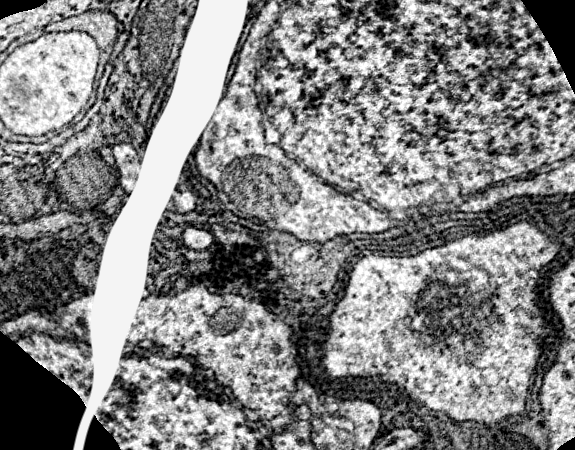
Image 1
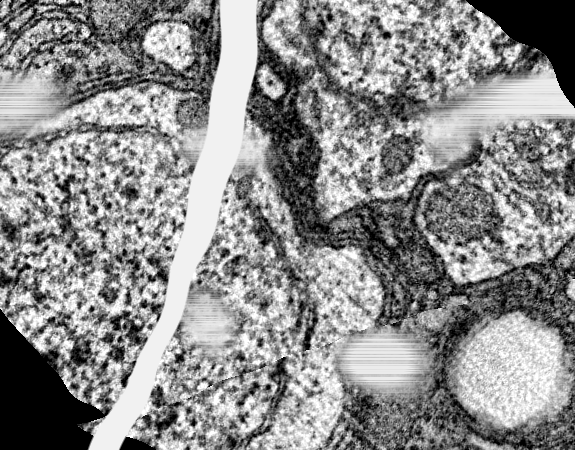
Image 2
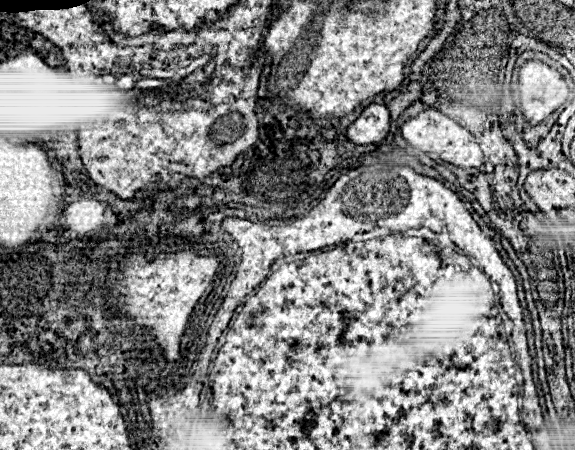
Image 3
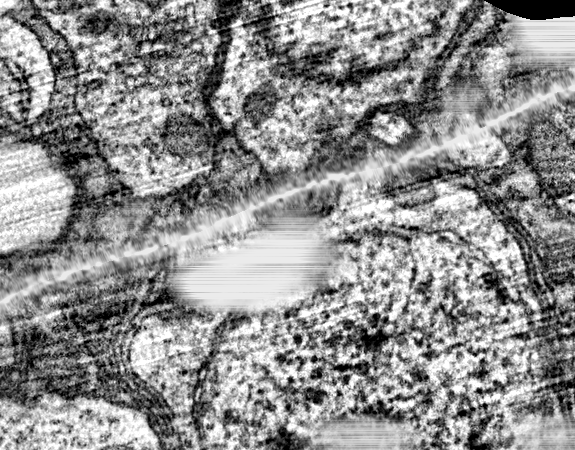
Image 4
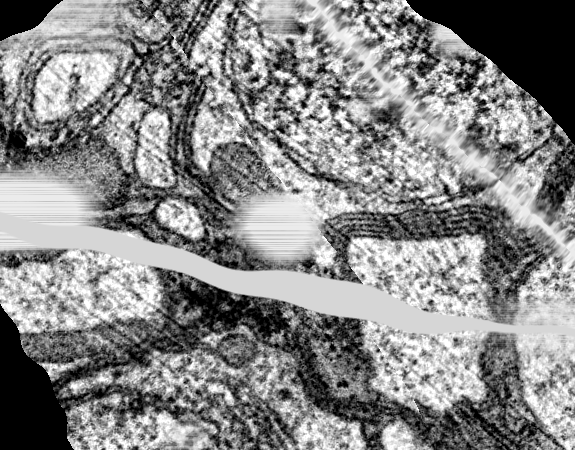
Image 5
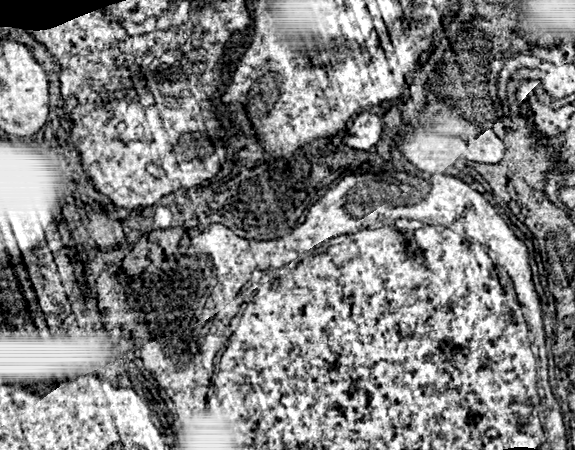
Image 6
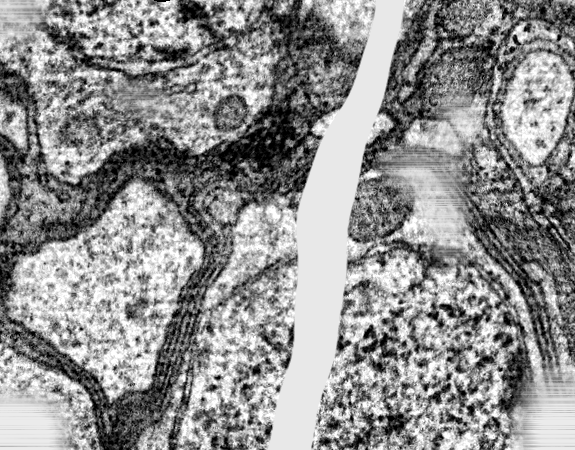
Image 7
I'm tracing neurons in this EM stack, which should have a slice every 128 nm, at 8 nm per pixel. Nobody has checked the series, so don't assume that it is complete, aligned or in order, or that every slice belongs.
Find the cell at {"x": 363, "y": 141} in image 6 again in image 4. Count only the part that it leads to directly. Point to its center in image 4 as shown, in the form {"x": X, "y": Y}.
{"x": 392, "y": 128}

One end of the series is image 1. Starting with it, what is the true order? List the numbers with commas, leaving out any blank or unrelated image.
1, 7, 5, 3, 6, 4, 2

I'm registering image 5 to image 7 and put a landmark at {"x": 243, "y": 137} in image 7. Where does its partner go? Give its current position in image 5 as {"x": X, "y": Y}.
{"x": 242, "y": 321}

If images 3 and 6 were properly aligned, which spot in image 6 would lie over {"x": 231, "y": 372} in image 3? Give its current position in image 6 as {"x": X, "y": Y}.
{"x": 243, "y": 364}

